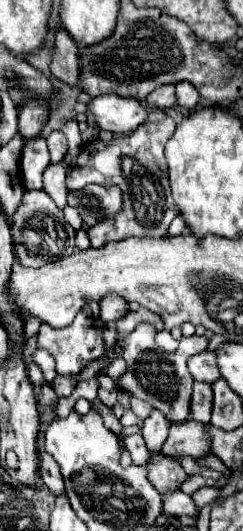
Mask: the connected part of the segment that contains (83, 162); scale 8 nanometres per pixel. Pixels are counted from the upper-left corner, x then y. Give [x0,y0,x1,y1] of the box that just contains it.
[67,116,179,248]

